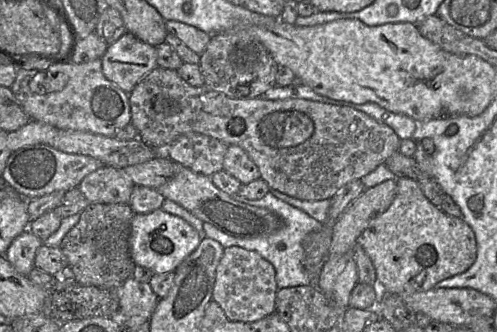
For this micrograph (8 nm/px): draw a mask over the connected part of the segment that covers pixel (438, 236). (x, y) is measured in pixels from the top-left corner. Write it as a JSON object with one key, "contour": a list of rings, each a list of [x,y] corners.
{"contour":[[[396,178],[395,198],[386,211],[370,221],[358,238],[358,245],[371,259],[376,270],[376,284],[382,293],[411,294],[434,289],[440,281],[467,271],[477,257],[477,243],[472,228],[462,219],[452,217],[434,206],[422,193],[417,181]]]}

